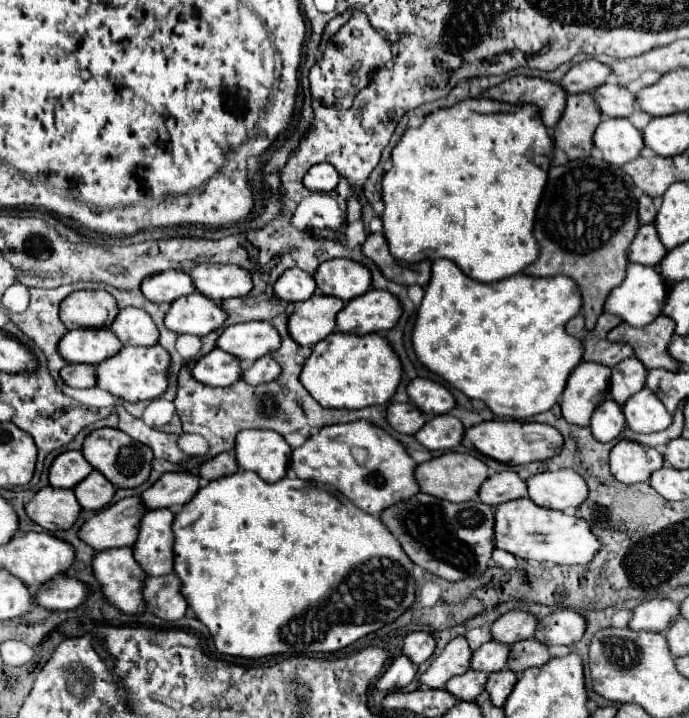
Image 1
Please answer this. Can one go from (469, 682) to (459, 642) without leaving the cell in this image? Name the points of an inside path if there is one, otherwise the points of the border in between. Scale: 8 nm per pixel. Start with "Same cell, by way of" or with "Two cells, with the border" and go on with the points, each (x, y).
Two cells, with the border (444, 689), (445, 684), (450, 679), (452, 679), (452, 677), (463, 675), (466, 671), (469, 671), (470, 669)

